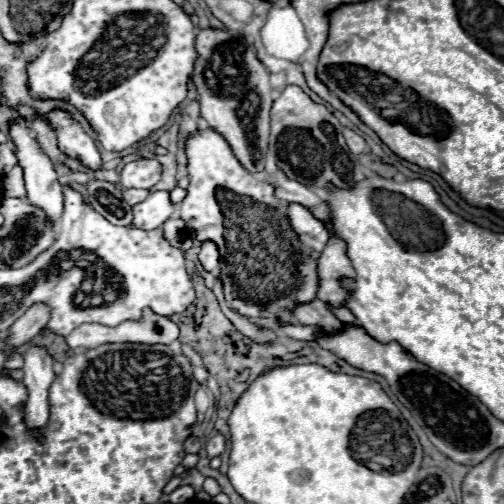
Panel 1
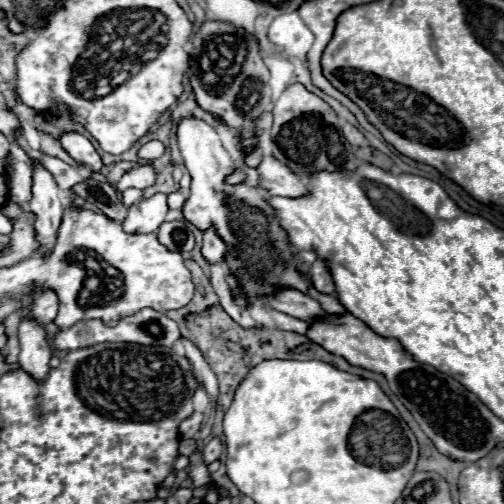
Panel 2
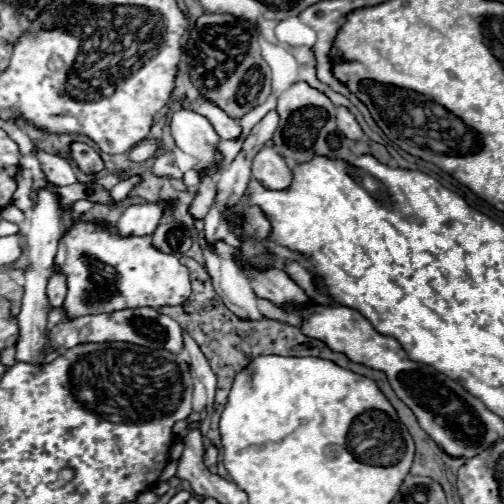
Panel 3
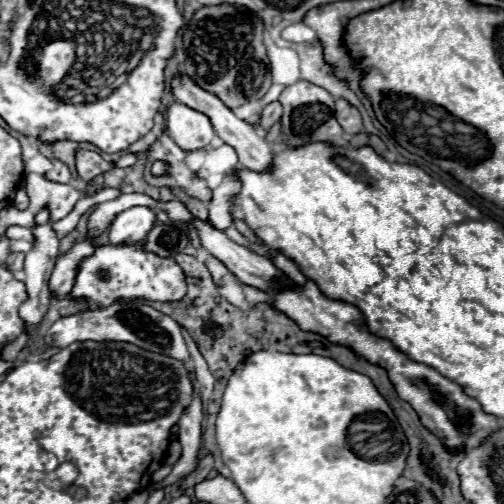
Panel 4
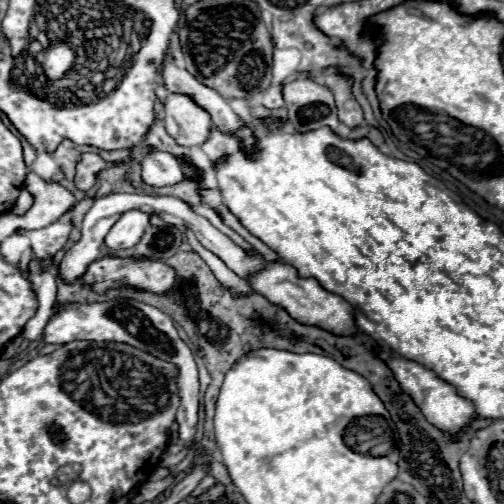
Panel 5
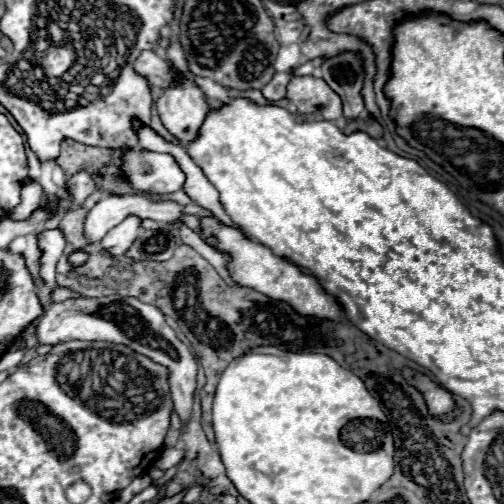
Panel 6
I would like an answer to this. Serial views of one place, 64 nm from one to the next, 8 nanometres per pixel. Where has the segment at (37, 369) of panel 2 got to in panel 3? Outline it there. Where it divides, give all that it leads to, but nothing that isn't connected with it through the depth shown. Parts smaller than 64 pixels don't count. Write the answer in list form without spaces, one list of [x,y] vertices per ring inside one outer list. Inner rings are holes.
[[[44,188],[38,192],[34,208],[26,212],[24,224],[20,224],[20,232],[28,240],[28,250],[26,250],[26,284],[24,284],[24,296],[22,296],[22,308],[18,314],[18,324],[20,324],[20,340],[16,344],[16,360],[20,362],[40,362],[36,358],[42,358],[44,344],[46,344],[46,316],[48,316],[48,296],[46,296],[46,284],[54,272],[54,256],[58,250],[58,242],[64,236],[66,230],[66,218],[60,212],[60,204],[56,200],[56,194],[52,188]]]

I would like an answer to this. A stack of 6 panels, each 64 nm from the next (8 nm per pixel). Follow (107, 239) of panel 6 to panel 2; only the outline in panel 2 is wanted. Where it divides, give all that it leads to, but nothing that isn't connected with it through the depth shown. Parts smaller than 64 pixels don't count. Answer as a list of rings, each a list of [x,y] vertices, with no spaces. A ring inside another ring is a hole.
[[[154,194],[148,200],[140,200],[128,208],[128,216],[122,222],[124,232],[156,232],[168,214],[166,194]]]

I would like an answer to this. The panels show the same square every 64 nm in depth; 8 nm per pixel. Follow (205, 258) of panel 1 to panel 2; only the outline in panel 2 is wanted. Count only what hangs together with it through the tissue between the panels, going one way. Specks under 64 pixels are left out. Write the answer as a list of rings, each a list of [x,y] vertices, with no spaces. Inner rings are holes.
[[[210,226],[206,228],[204,232],[204,246],[202,246],[202,256],[208,260],[208,262],[220,262],[222,256],[226,252],[226,244],[224,240],[216,234],[216,228]]]

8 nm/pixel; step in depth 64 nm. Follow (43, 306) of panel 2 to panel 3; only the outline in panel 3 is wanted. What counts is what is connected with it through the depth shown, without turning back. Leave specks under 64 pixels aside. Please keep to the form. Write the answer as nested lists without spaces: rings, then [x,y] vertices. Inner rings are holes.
[[[54,272],[52,278],[48,280],[48,300],[50,300],[50,306],[56,308],[56,306],[62,306],[64,304],[64,298],[66,298],[66,276],[62,272]]]

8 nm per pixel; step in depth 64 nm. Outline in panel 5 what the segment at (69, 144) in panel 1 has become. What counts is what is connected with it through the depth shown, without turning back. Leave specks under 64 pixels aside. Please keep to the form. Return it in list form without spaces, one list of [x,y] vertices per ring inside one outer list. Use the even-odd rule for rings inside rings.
[[[84,154],[82,160],[78,162],[78,168],[76,168],[76,176],[74,176],[74,182],[76,182],[76,188],[78,190],[90,190],[94,184],[96,184],[96,172],[106,168],[108,162],[104,162],[98,154]]]

